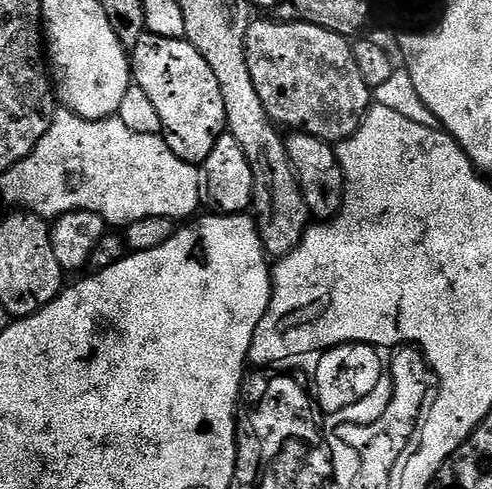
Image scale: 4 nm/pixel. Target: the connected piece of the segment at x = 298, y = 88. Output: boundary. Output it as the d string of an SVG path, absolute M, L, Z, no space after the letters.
M268 18L268 20L252 19L249 30L245 34L245 58L249 62L249 75L253 77L253 86L257 89L257 95L261 98L261 106L265 106L265 114L269 114L269 118L276 126L291 132L304 132L318 140L325 140L332 146L338 146L342 140L349 139L360 128L363 120L367 117L368 108L373 103L373 89L365 82L365 78L361 78L361 73L357 70L357 62L353 58L351 46L352 41L348 37L333 34L333 30L321 30L321 26L309 26L301 22L283 24L274 18Z

